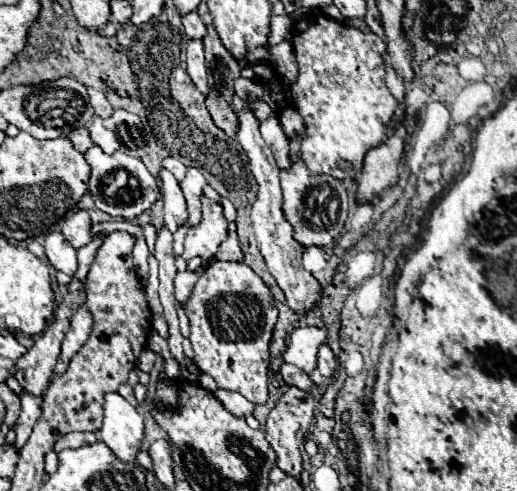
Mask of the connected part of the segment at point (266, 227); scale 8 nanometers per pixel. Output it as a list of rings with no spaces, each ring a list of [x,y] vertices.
[[[238,112],[238,118],[240,118],[238,142],[248,156],[252,174],[254,174],[256,184],[258,184],[258,194],[252,202],[250,220],[252,220],[252,228],[254,228],[256,240],[258,240],[260,254],[266,260],[268,272],[274,276],[274,280],[282,288],[290,310],[296,312],[296,314],[306,314],[306,312],[314,310],[316,304],[320,302],[322,286],[312,274],[306,274],[304,268],[302,268],[302,246],[294,240],[294,236],[292,236],[294,228],[288,224],[288,220],[282,212],[282,188],[280,188],[280,180],[278,180],[280,168],[276,166],[276,162],[272,158],[272,152],[268,152],[268,146],[260,138],[260,132],[258,132],[260,120],[252,112]]]

